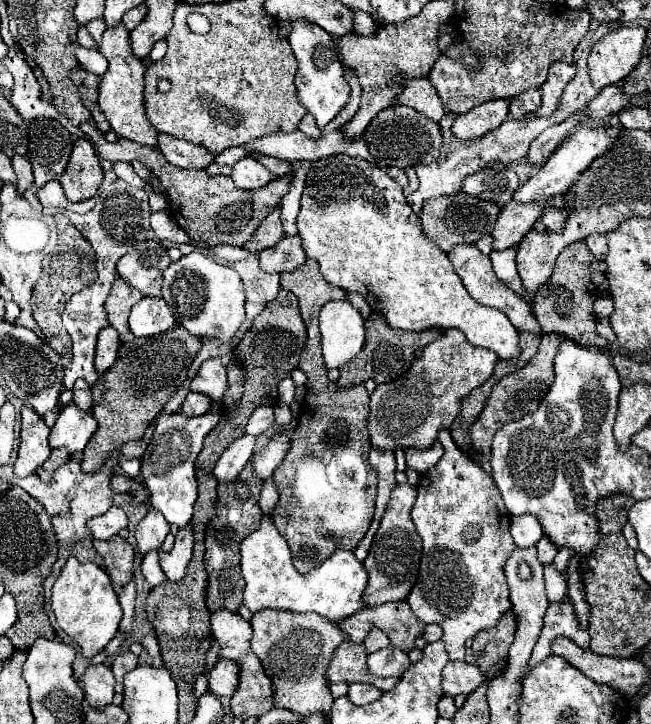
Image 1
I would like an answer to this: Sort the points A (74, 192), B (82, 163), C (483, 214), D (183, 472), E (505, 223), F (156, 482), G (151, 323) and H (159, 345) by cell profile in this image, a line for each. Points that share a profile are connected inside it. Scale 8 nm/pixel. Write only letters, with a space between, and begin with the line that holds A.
A B
C
D F
E
G
H

